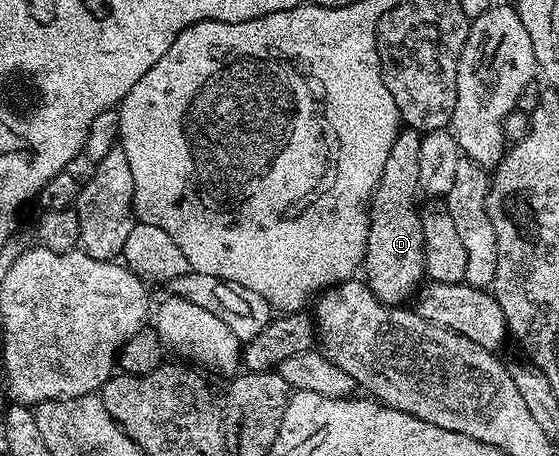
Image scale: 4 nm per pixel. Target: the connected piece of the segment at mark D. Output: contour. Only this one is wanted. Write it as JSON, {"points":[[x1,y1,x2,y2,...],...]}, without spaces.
{"points":[[399,129,392,144,392,152,386,154,384,172,370,197,364,281,370,287,370,291,388,306,405,303,405,298,410,293,411,297,426,278,424,228,418,195,421,143,422,134,419,131]]}

